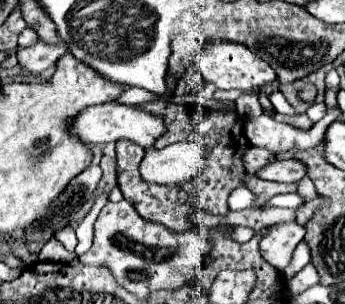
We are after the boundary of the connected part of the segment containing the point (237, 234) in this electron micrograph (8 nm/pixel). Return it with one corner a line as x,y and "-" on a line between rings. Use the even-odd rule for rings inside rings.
246,226
230,228
230,238
236,242
248,242
248,240
252,240
252,236
256,236
256,230
252,230
252,228
246,228

